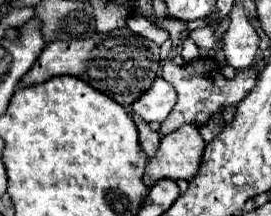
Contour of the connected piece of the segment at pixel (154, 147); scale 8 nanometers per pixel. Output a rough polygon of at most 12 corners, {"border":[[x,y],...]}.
{"border":[[134,119],[140,137],[140,149],[146,159],[154,157],[160,135],[144,119]]}

